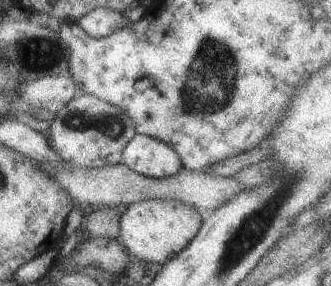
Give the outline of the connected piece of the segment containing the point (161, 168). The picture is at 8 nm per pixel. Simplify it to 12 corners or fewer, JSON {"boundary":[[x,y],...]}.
{"boundary":[[135,133],[122,164],[161,179],[181,168],[158,139]]}

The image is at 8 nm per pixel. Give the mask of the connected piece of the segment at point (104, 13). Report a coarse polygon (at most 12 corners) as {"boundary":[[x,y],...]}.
{"boundary":[[98,7],[77,21],[89,37],[105,37],[124,28],[128,20]]}

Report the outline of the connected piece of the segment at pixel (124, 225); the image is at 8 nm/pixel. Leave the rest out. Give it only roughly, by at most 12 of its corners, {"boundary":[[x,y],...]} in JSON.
{"boundary":[[174,199],[127,205],[121,244],[163,264],[187,246],[204,214]]}

